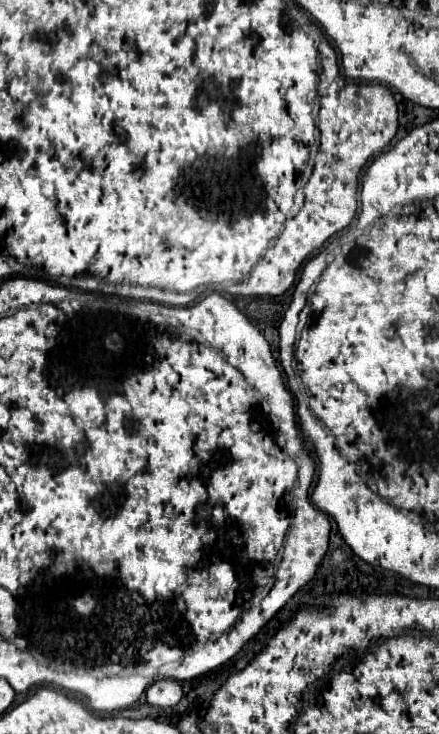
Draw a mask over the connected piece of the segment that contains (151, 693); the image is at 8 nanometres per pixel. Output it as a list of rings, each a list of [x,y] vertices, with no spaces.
[[[158,680],[146,690],[148,704],[160,708],[176,706],[180,698],[182,698],[182,686],[176,680]]]

